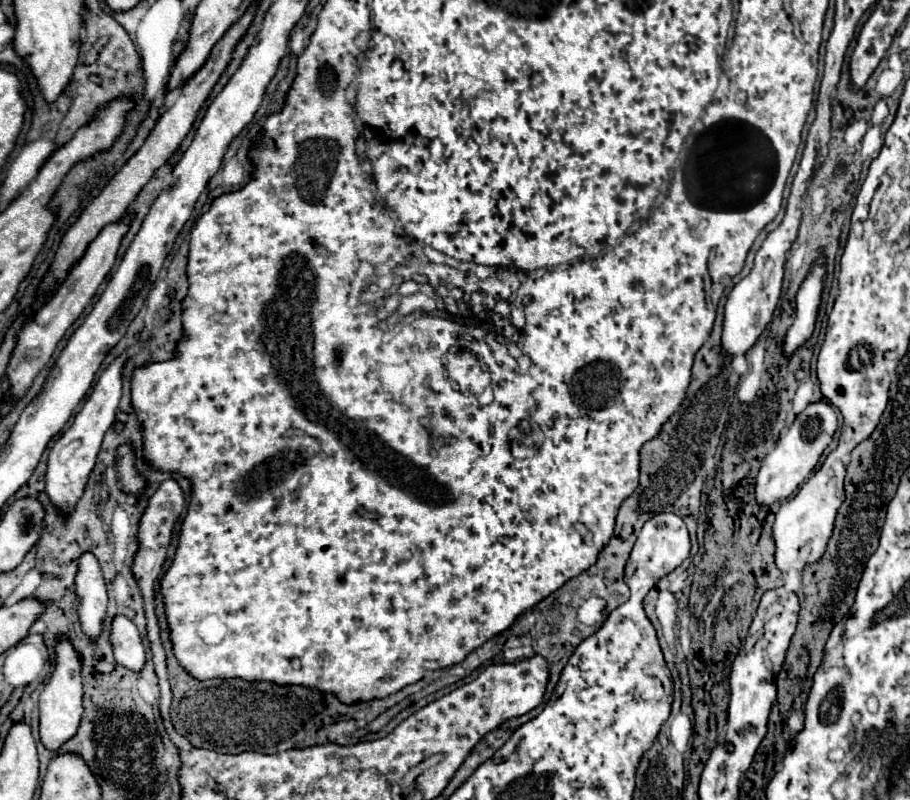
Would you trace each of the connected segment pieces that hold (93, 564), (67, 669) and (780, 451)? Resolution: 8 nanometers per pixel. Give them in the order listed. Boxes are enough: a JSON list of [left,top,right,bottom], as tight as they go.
[[76,553,108,641],[40,641,82,751],[756,403,838,505]]

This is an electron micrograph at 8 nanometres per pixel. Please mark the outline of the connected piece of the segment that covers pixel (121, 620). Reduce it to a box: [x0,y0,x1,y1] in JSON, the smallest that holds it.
[110,615,146,671]

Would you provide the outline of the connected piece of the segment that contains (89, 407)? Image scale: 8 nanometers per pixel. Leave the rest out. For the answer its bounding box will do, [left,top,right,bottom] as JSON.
[46,355,128,515]

